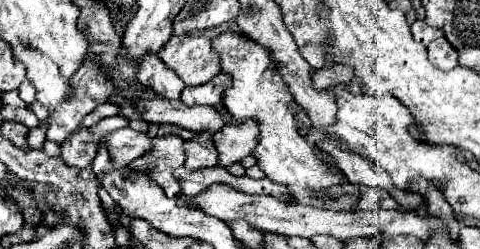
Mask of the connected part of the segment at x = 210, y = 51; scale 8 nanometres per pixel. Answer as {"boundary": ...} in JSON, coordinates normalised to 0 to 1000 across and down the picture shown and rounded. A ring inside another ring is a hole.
{"boundary":[[[360,141],[331,197],[331,229],[398,349],[423,341],[460,293],[460,237],[431,149]]]}

